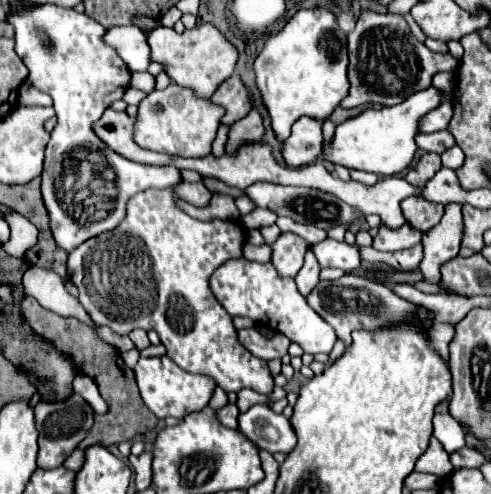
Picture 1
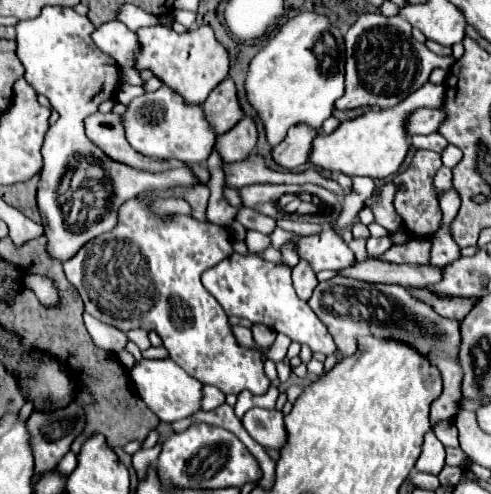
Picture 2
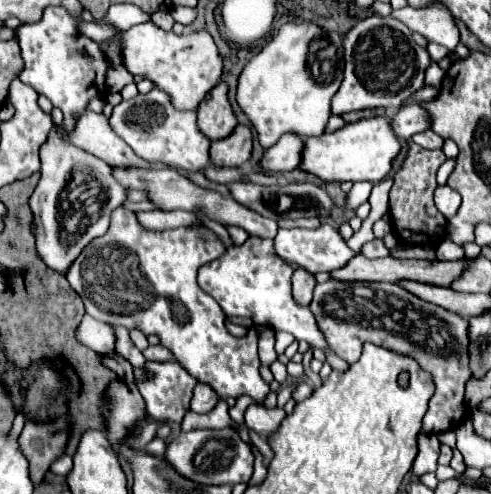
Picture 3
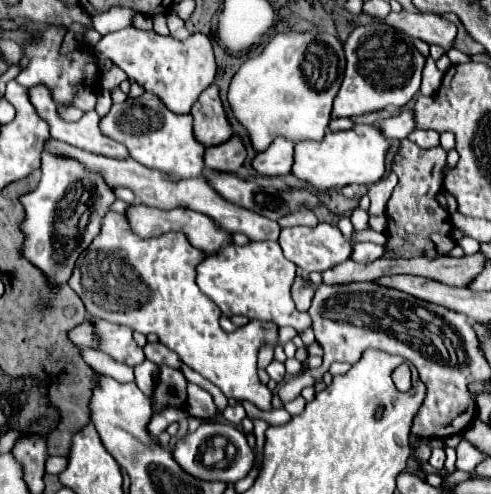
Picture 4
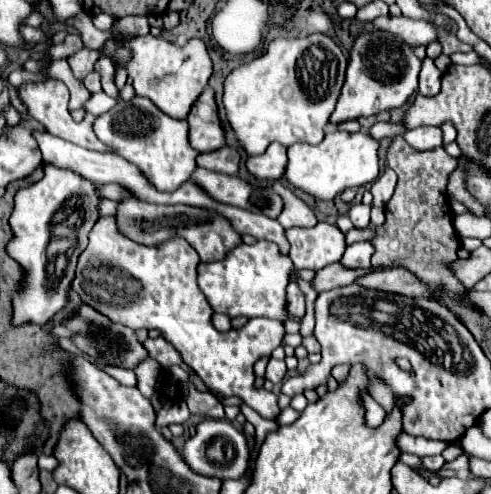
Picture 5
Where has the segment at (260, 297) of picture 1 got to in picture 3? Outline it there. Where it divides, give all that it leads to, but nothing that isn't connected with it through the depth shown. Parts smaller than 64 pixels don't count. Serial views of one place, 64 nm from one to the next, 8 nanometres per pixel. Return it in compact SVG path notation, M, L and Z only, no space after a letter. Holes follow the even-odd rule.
M249 237L242 246L226 248L226 252L220 258L204 264L198 270L198 286L220 304L220 308L224 310L228 318L246 316L254 324L270 326L274 330L286 330L294 334L296 340L306 340L314 348L322 348L326 352L326 360L330 362L332 369L346 371L349 364L332 352L328 352L324 336L316 328L316 320L312 312L306 306L298 306L294 302L292 284L290 284L292 272L294 272L294 266L278 256L272 240Z

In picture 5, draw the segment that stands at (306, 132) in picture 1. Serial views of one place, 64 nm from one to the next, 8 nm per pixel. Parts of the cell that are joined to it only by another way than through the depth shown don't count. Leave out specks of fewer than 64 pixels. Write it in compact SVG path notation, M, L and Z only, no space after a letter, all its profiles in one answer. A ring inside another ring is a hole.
M272 144L264 154L246 160L246 170L258 180L278 180L286 168L286 148Z

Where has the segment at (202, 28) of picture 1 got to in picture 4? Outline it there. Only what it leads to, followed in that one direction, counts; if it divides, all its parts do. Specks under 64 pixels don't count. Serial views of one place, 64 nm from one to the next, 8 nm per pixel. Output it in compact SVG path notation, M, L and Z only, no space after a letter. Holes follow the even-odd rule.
M124 28L106 34L94 48L98 60L110 60L118 68L136 80L144 92L152 92L162 100L162 104L176 114L188 114L192 104L198 100L200 92L208 88L216 76L216 62L212 52L212 40L206 34L192 34L186 40L176 40L172 36L158 36L152 30Z

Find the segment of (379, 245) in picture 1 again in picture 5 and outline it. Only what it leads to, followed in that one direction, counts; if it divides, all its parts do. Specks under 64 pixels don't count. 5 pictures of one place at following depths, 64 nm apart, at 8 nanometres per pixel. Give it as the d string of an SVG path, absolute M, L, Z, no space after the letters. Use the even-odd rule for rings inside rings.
M354 242L348 244L342 256L344 268L370 268L370 256L372 256L372 244L370 242Z

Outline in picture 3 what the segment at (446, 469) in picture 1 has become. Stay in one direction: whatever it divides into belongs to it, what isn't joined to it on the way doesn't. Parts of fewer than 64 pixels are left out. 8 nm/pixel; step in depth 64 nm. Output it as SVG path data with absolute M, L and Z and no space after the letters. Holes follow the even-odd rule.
M420 432L420 436L418 436L418 456L416 456L414 466L412 466L412 472L416 476L422 476L426 472L434 472L436 470L438 448L440 448L438 436Z

